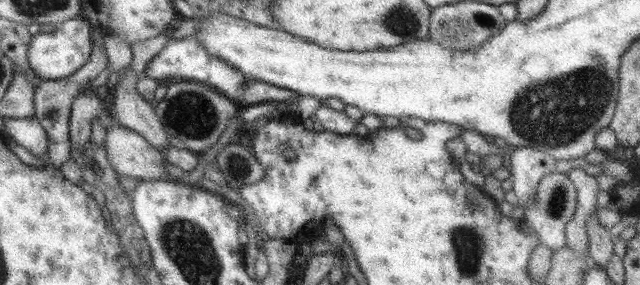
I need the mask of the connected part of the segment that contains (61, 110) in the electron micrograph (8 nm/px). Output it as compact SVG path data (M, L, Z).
M93 43L92 47L85 61L85 64L70 74L67 78L61 80L47 80L43 79L36 84L33 94L33 115L37 117L39 124L45 129L47 133L47 152L50 164L59 168L63 166L64 162L70 159L70 146L68 141L68 120L70 117L70 106L73 98L77 95L83 94L85 87L91 82L107 64L107 55L104 50Z

